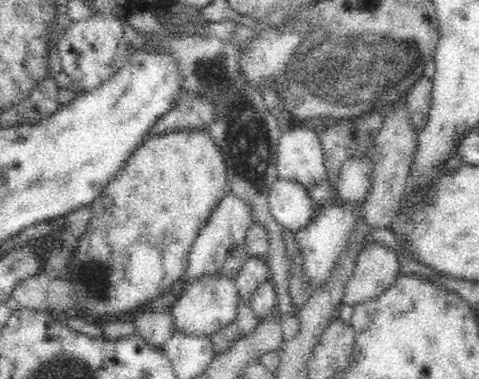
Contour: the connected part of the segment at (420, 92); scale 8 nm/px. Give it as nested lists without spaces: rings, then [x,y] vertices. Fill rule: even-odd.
[[[422,76],[408,90],[408,120],[416,126],[416,132],[426,126],[432,106],[432,82]]]

